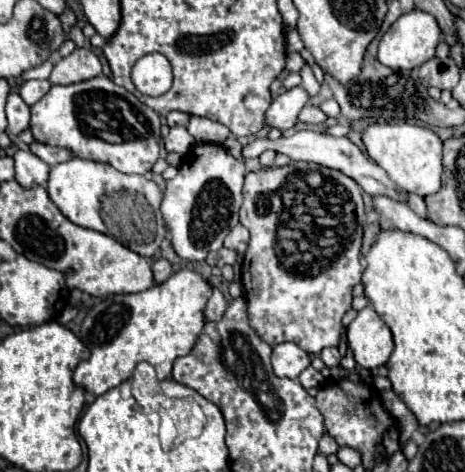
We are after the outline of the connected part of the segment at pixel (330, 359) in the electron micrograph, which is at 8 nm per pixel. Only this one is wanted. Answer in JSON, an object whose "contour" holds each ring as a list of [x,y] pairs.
{"contour":[[[328,347],[328,349],[324,349],[322,353],[320,353],[320,359],[326,363],[326,367],[336,367],[336,365],[340,365],[340,353],[338,353],[338,349],[334,349],[334,347]]]}

